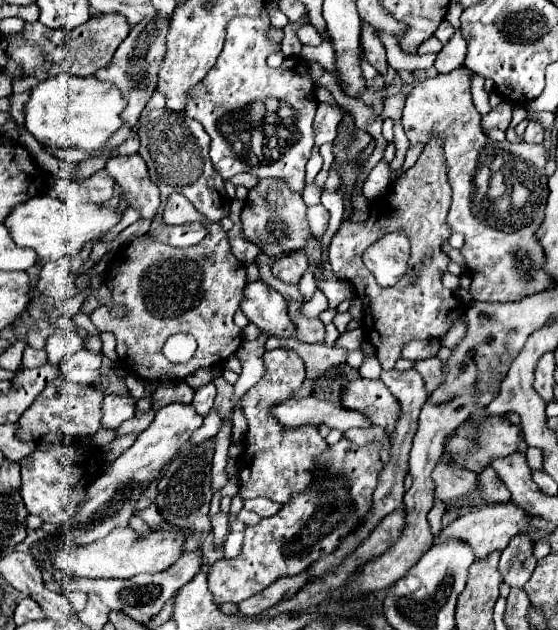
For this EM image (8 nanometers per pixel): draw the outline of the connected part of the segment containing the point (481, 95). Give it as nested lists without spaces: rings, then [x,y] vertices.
[[[479,75],[473,77],[471,91],[473,91],[473,103],[475,103],[477,111],[481,115],[487,115],[491,111],[491,105],[489,105],[489,93],[483,89],[483,77],[479,77]]]

